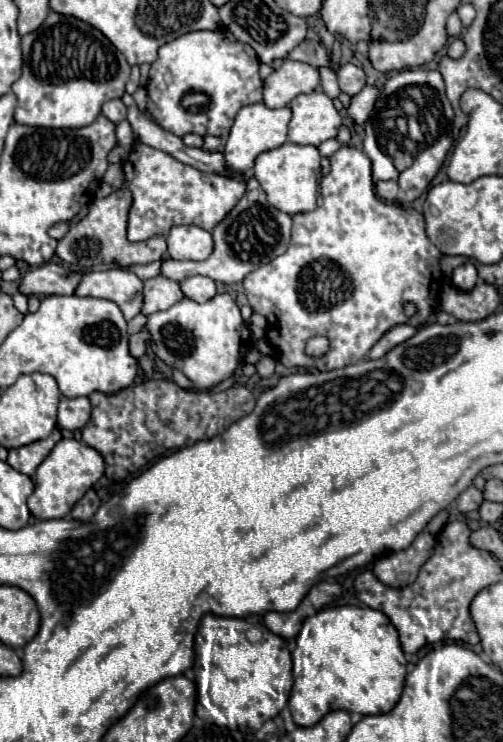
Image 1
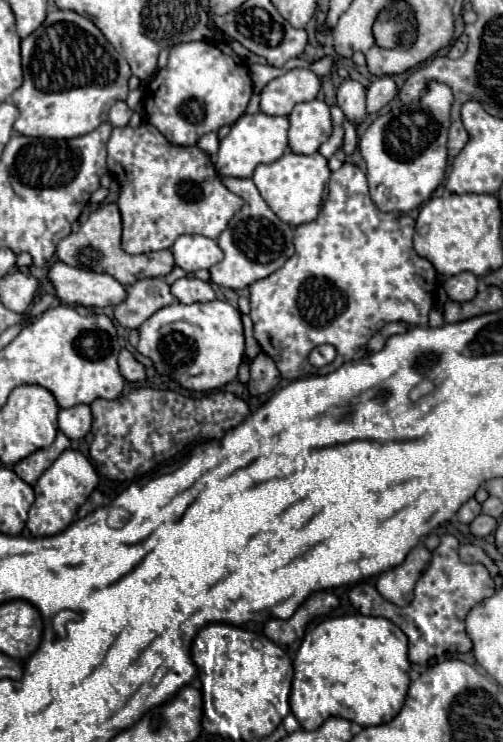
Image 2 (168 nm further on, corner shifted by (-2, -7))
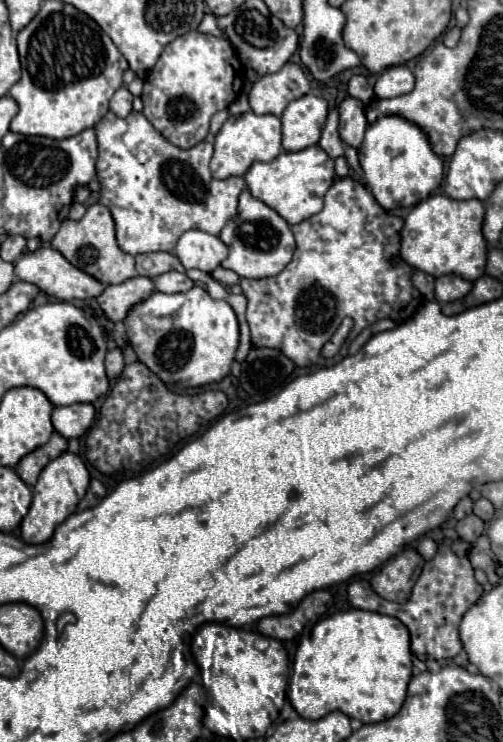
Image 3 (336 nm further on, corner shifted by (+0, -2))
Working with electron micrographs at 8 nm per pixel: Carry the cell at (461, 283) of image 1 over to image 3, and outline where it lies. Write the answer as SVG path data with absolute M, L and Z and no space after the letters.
M443 275L435 279L435 301L449 303L455 299L465 297L471 291L471 283L457 277L457 275Z

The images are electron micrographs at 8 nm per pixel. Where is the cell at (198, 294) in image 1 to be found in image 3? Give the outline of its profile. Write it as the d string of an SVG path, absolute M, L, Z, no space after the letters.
M175 269L155 277L153 283L155 283L155 289L163 291L163 293L183 293L183 291L189 291L195 285L185 273L175 271Z

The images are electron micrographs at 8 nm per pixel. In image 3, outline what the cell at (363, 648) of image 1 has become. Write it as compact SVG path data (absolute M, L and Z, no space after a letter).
M361 609L335 613L321 619L311 635L300 641L287 697L305 719L341 711L361 723L379 723L401 709L411 679L411 661L409 631L399 619Z

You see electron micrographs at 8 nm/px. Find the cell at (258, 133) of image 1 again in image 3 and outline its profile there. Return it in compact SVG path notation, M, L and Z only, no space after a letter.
M247 111L243 115L231 115L223 127L219 129L219 133L215 135L215 153L211 159L211 173L215 179L227 179L227 177L235 177L235 175L245 175L247 169L255 163L255 161L273 161L279 153L281 153L281 121L275 115L255 115L253 111Z

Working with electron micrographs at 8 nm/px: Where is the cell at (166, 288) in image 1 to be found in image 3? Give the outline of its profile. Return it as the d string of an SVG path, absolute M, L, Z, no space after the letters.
M135 277L125 283L119 283L119 285L107 285L103 289L103 293L97 297L97 303L103 309L103 315L109 321L117 323L127 317L127 311L135 303L147 299L153 289L155 287L149 277Z

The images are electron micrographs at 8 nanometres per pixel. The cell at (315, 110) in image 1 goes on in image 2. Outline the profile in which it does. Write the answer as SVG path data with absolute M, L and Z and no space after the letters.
M319 98L297 104L289 114L289 122L289 148L295 154L315 154L333 134L329 106Z

